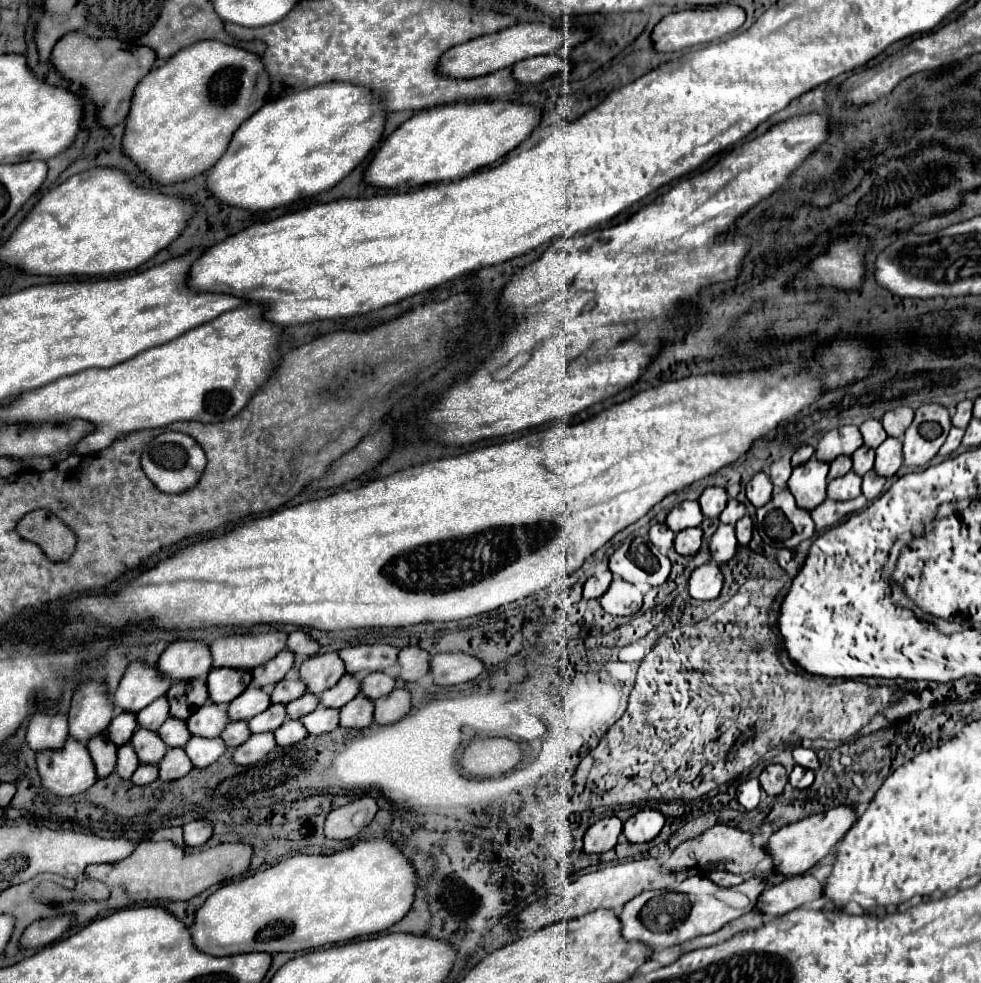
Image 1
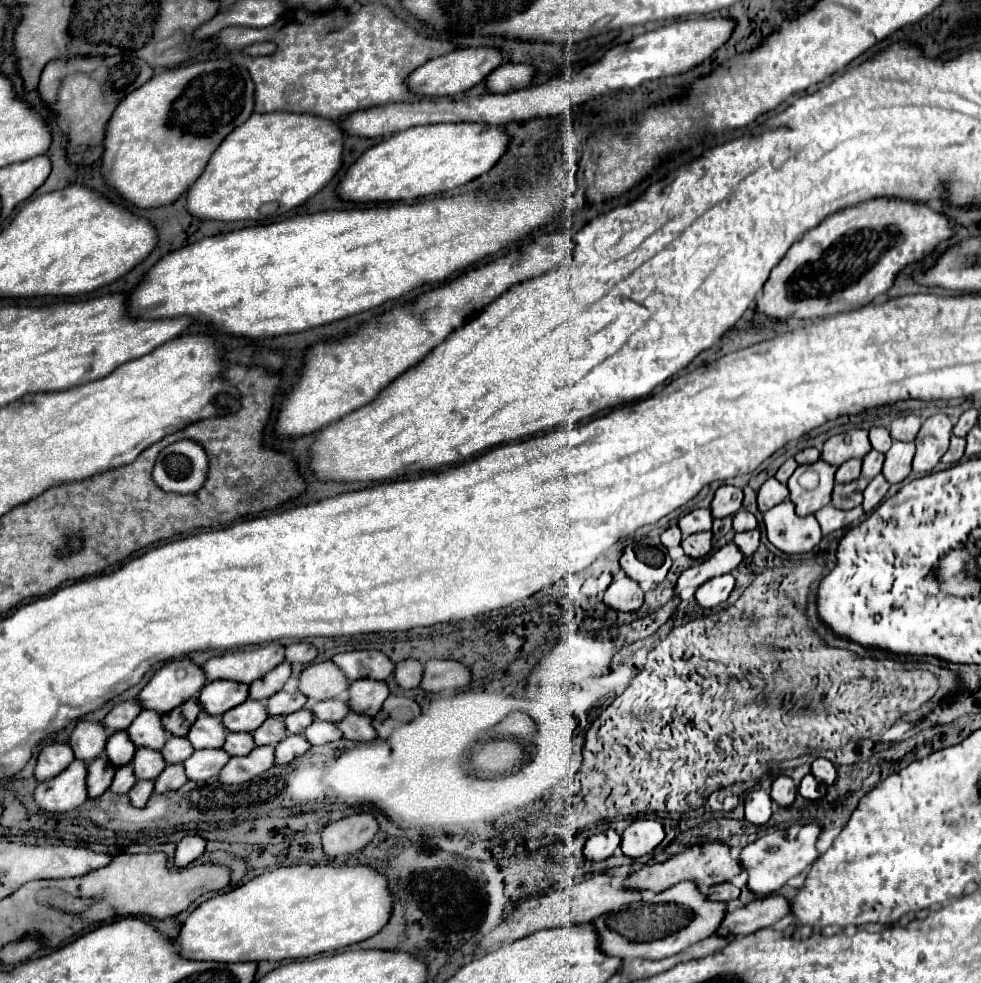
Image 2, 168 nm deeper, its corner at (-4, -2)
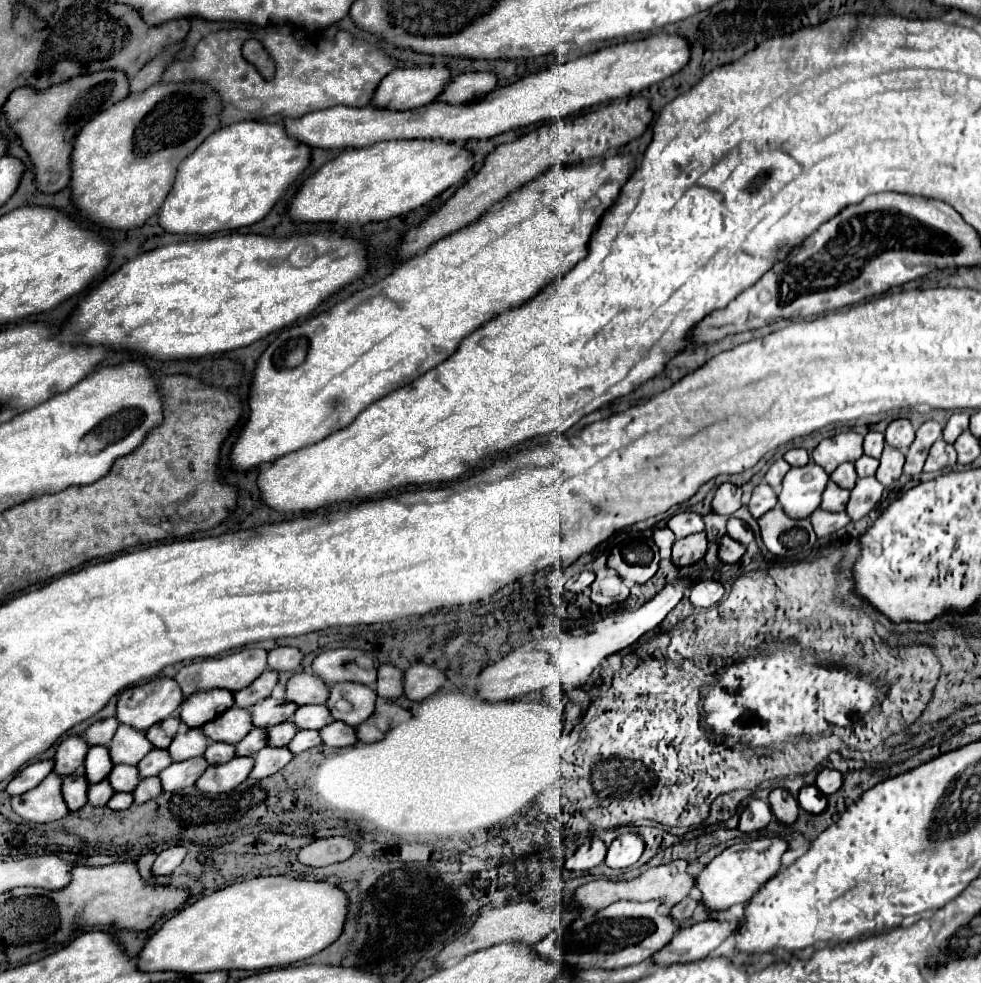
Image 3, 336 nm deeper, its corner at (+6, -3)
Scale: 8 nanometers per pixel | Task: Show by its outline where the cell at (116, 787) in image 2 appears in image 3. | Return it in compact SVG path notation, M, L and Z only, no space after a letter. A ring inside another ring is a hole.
M109 780L89 786L89 804L93 806L105 806L111 796L113 796L113 788L109 786Z

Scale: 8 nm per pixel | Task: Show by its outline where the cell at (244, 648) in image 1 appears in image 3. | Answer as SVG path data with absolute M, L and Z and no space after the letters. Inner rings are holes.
M245 648L227 656L219 656L219 658L209 658L209 660L199 660L199 662L191 662L187 666L183 666L175 680L179 682L183 696L191 696L193 692L199 690L209 690L209 688L225 688L231 692L237 692L245 686L249 686L255 678L259 678L263 672L267 670L267 652L261 648Z

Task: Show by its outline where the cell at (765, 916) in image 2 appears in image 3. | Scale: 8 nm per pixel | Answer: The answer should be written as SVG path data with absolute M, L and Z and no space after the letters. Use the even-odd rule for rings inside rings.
M703 920L689 928L683 928L673 942L661 952L655 954L657 962L661 966L673 964L673 962L693 962L705 958L709 952L713 952L725 938L733 936L739 930L741 920Z

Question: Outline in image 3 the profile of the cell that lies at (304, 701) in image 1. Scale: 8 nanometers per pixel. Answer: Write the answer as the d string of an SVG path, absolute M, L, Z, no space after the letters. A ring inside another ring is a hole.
M289 720L289 722L281 722L277 726L271 726L267 730L269 734L269 746L287 746L291 742L291 738L295 736L297 726Z

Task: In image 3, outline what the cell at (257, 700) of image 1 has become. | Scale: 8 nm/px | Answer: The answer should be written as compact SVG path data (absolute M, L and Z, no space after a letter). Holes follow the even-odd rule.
M233 706L225 714L219 714L213 718L213 722L207 722L203 726L205 736L209 736L213 742L229 742L237 744L241 742L249 732L253 730L253 720L249 710Z

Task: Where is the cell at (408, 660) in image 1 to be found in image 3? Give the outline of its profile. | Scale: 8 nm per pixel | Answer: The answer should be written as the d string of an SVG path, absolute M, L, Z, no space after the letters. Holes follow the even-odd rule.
M381 664L379 666L379 674L377 674L377 682L375 682L375 692L381 698L393 700L399 698L403 694L403 670L393 666L393 664Z

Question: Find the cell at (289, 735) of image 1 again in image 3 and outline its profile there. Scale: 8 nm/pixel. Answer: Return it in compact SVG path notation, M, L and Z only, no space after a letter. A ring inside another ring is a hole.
M265 746L255 756L255 768L251 772L251 778L267 778L267 776L279 772L285 764L289 764L291 758L293 758L293 752L287 746L283 746L283 748Z

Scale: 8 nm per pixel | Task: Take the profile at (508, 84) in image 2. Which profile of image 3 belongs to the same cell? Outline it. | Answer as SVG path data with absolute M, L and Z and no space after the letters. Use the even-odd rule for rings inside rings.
M471 72L453 76L453 82L447 84L439 100L449 104L463 104L477 100L497 88L497 76L493 72Z

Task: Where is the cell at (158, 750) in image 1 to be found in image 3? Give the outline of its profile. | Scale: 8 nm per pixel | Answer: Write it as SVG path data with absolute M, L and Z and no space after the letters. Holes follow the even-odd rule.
M117 764L109 774L109 782L115 792L133 792L135 786L141 782L141 776L137 772L137 766Z

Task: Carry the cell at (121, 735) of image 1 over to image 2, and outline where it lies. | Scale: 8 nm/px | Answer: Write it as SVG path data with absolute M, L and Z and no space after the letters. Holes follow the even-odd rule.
M119 731L109 737L107 747L105 747L105 755L113 767L123 767L123 765L131 763L133 755L135 755L135 745L131 745L125 731Z

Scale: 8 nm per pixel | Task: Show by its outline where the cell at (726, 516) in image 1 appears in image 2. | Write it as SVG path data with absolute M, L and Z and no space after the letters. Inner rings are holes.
M739 509L739 511L735 513L735 517L733 517L733 529L735 529L735 531L751 531L751 529L755 529L755 527L757 527L755 515L751 515L751 513L745 511L745 509Z

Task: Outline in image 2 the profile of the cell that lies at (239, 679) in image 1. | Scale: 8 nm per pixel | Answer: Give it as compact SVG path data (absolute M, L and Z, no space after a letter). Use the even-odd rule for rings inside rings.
M211 681L201 689L199 703L209 715L223 715L249 697L249 687L235 681Z

